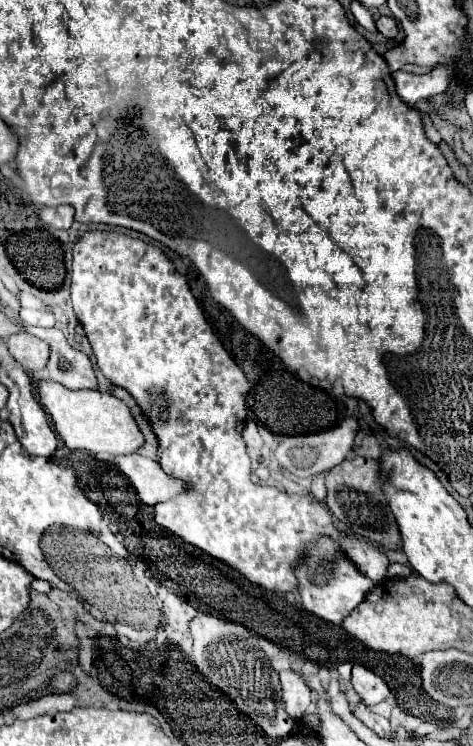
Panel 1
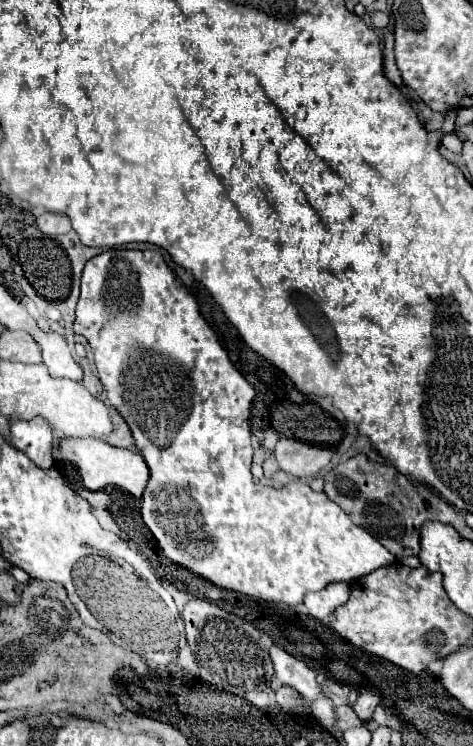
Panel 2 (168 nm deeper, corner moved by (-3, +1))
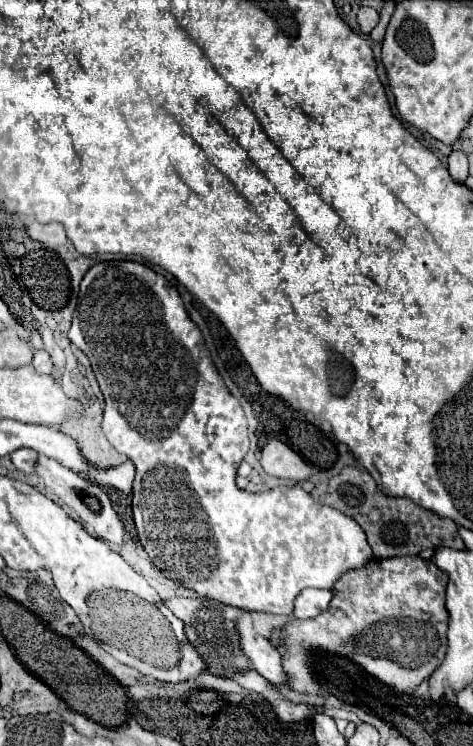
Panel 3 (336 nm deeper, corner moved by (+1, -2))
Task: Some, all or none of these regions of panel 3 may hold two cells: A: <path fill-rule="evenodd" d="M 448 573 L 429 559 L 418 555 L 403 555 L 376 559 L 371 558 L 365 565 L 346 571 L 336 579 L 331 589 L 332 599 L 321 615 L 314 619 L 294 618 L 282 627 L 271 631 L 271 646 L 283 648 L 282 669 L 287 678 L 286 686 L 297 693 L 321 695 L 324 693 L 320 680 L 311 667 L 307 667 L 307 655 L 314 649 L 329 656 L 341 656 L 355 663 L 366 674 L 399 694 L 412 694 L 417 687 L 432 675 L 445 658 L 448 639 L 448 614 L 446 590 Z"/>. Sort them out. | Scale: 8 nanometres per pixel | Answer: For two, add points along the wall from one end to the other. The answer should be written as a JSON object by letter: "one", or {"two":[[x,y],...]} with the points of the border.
{"A":"one"}

